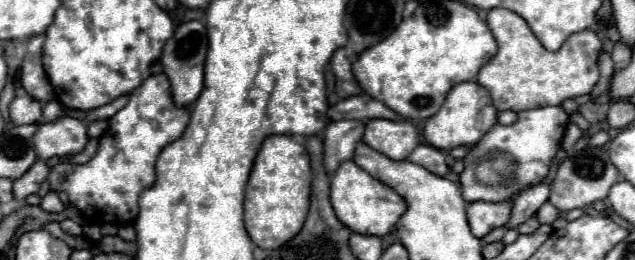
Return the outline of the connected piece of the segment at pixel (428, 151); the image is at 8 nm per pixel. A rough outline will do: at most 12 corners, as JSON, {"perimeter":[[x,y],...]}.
{"perimeter":[[428,143],[418,145],[408,159],[444,177],[444,153]]}

